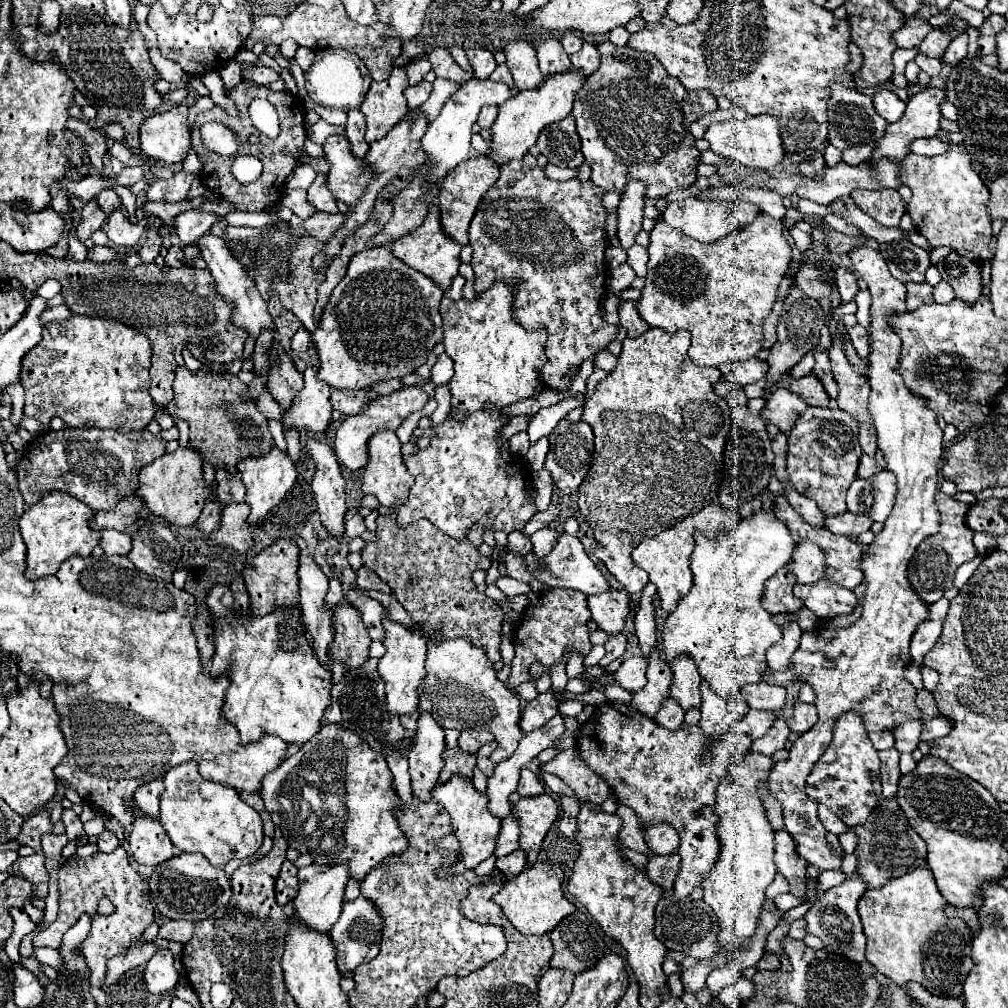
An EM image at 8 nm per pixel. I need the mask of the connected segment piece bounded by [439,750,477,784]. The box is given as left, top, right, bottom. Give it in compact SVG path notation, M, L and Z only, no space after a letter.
M461 750L451 752L445 758L445 766L439 774L439 784L447 782L451 778L451 774L463 774L463 776L473 776L473 768L477 762L477 754L465 754Z

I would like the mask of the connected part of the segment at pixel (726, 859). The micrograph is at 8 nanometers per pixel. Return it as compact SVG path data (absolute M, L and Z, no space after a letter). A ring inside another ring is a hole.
M749 752L747 758L739 760L731 768L731 780L723 782L717 790L717 808L719 814L719 840L721 840L721 856L713 866L707 880L703 880L705 902L715 910L719 918L719 952L731 952L733 958L739 956L741 950L747 950L747 940L755 934L759 926L759 916L763 912L765 888L773 882L777 874L777 866L773 862L773 828L765 818L765 808L761 798L757 796L757 784L767 780L767 772L771 770L773 760L763 758L763 754Z

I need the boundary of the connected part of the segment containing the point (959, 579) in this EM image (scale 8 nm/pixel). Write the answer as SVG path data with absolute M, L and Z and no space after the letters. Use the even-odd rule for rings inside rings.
M975 556L971 562L959 566L959 570L955 572L955 582L953 582L953 586L955 586L955 588L961 588L961 586L971 578L971 574L975 572L975 568L977 568L983 560L985 560L985 556Z

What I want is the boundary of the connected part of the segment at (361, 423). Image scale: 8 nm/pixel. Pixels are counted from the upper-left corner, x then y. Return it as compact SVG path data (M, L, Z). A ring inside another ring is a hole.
M411 386L411 388L401 388L401 390L395 390L391 396L379 396L377 400L373 400L369 404L369 408L361 414L353 414L353 416L347 416L343 420L343 424L337 428L335 432L335 452L337 452L337 460L349 468L349 470L359 470L367 464L367 438L371 438L371 434L379 432L379 430L397 430L397 426L415 410L421 410L427 402L427 394L417 388L417 386Z

